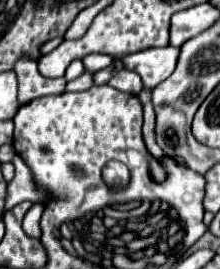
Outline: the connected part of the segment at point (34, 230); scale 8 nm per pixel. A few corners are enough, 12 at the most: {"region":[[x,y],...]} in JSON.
{"region":[[30,209],[24,215],[24,231],[40,237],[42,209]]}

